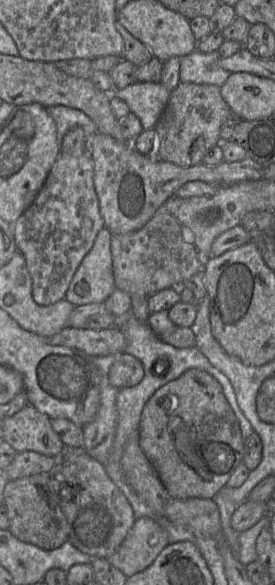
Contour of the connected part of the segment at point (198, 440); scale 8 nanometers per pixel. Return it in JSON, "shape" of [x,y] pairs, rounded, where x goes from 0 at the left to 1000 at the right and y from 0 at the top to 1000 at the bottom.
{"shape":[[[687,631],[582,662],[513,706],[509,766],[611,843],[644,853],[775,853],[880,791],[887,754],[804,656],[731,631]]]}

